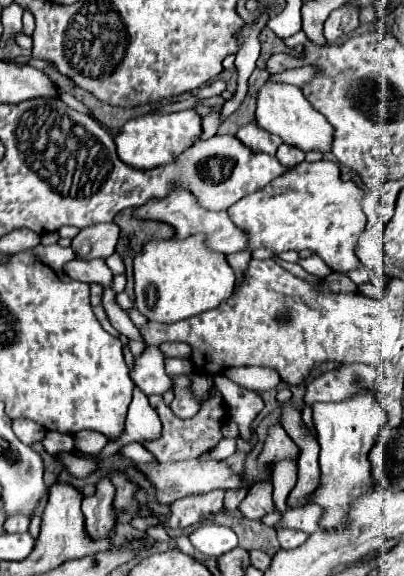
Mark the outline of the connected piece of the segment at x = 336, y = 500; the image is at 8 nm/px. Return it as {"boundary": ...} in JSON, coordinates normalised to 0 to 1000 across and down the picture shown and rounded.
{"boundary":[[[901,677],[901,684],[881,684],[881,691],[861,691],[861,698],[777,700],[777,736],[792,771],[792,844],[782,847],[777,872],[802,878],[802,896],[792,903],[792,917],[832,917],[866,878],[866,872],[896,858],[906,858],[916,830],[916,802],[911,785],[931,764],[931,753],[960,733],[955,712],[931,698],[926,677]]]}

